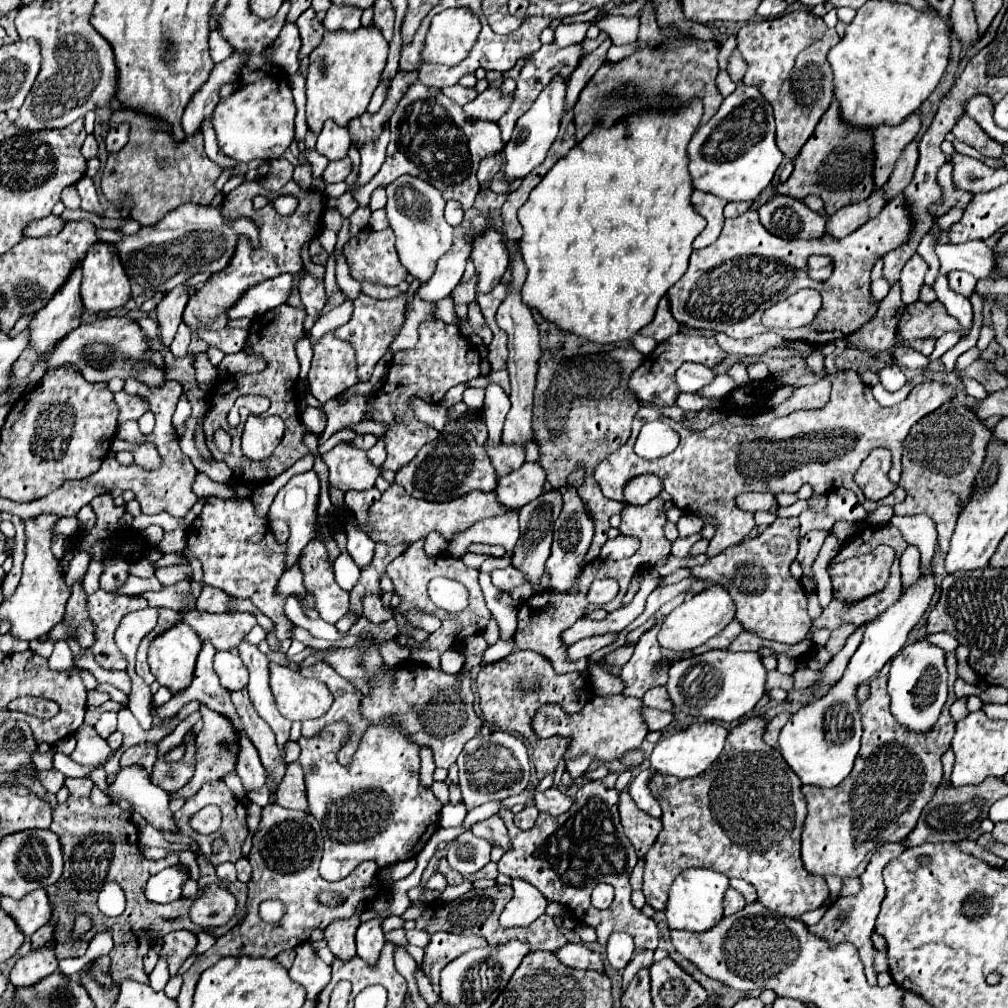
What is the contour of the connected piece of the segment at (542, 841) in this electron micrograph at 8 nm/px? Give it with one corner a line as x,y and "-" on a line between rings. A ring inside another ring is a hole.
608,773
604,779
600,781
588,781
576,795
574,805
570,807
570,811
566,811
560,817
548,817
546,813
540,815
536,827
532,829
532,833
526,833
522,829
516,829
514,825
514,813
510,809
500,809
500,817
504,819
506,827
508,827
508,835
510,835
510,843
512,847
502,855
502,859
498,861
498,871
508,875
508,877
522,877
528,883
532,883
548,901
558,901
564,907
568,907
576,921
586,923
590,927
596,929
598,935
598,943
602,947
608,945
608,937
614,931
622,931
628,933
634,939
636,949
656,949
658,947
658,927
654,923
654,919
642,915
640,909
636,909
630,901
630,893
632,887
628,883
628,877
638,861
632,843
628,841
628,837
624,835
622,823
620,823
620,815
618,815
618,791
616,791
616,773
-
598,879
602,883
610,883
616,889
616,897
614,903
608,909
594,909
594,905
590,903
590,893
592,889
598,885

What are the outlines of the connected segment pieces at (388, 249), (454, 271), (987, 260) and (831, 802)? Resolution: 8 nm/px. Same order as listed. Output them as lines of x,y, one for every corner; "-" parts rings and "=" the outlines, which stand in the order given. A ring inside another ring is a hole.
372,229
360,231
344,245
344,255
350,263
352,277
358,281
380,281
382,285
396,287
406,279
406,269
394,247
392,229
378,233
=
464,239
454,241
450,251
438,259
436,271
428,281
420,285
416,295
422,301
440,301
448,297
464,273
464,265
470,251
472,251
472,243
466,243
=
968,241
968,245
936,245
936,255
940,259
942,273
962,269
972,273
976,279
994,277
996,273
996,253
988,249
984,241
=
950,651
946,655
946,661
948,661
950,693
948,693
948,701
942,709
942,715
940,715
938,723
934,725
932,733
928,733
928,737
916,737
916,733
908,733
908,729
902,729
902,725
896,725
896,721
888,709
888,705
890,705
890,697
886,693
888,677
878,675
876,679
872,679
872,683
870,683
872,695
870,695
870,699
866,699
862,703
864,735
862,735
862,747
856,757
854,769
840,785
836,785
832,789
824,789
824,787
816,787
816,785
802,787
802,793
808,803
808,817
804,821
804,831
802,831
802,861
804,861
804,867
808,873
820,875
820,877
838,875
842,879
856,877
860,863
880,845
880,841
904,841
914,831
922,809
928,805
928,801
932,799
934,791
938,789
938,785
942,781
940,755
950,747
950,741
952,741
954,729
956,729
956,721
950,717
950,711
948,711
948,707
956,699
952,687
954,687
954,681
958,679
958,661
956,661
954,651

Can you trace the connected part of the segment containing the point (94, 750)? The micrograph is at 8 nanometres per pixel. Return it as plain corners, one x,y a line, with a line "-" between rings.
84,723
80,727
80,731
76,733
76,737
78,737
76,751
70,753
72,761
76,761
80,765
86,765
86,767
96,767
96,765
104,763
112,753
112,749
108,747
106,739
102,739
100,735
94,737
92,733
96,733
96,729

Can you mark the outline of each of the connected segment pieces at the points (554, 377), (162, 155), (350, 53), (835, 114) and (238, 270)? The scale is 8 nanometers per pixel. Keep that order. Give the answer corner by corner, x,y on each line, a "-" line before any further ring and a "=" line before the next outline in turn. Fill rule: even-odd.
614,349
610,353
578,355
572,359
558,357
552,351
542,351
540,369
536,377
534,393
534,437
540,441
540,461
548,473
548,483
562,487
572,471
584,469
586,483
578,487
578,493
588,501
592,517
596,521
596,535
588,549
586,559
598,559
602,545
608,541
610,517
622,513
626,503
606,499
594,481
594,467
610,453
620,449
630,437
630,423
636,415
640,401
628,389
630,375
640,367
644,355
636,349
=
120,107
110,117
110,127
122,123
130,125
128,143
108,155
102,171
102,193
114,205
120,203
122,195
130,197
130,217
140,225
154,225
166,215
166,209
176,209
184,203
210,203
214,197
214,181
220,177
222,167
208,159
204,153
202,131
176,141
166,129
160,129
160,119
138,109
=
372,23
368,27
346,31
326,31
322,43
310,53
310,65
306,73
306,123
314,133
320,133
326,119
334,119
346,127
350,117
362,115
370,103
374,89
380,83
386,67
388,41
380,29
=
834,99
832,105
828,107
828,111
822,115
816,131
806,141
804,149
798,153
796,163
794,163
794,171
792,171
790,179
786,183
778,185
776,191
778,193
784,193
784,195
792,195
796,199
802,199
804,195
818,195
824,201
826,215
834,215
840,207
852,205
852,203
858,203
858,201
864,201
874,191
872,167
874,167
874,129
858,127
858,125
852,125
852,123
844,121
842,115
840,115
838,101
=
244,181
240,187
236,187
234,191
230,191
222,203
222,217
226,221
234,221
240,217
252,219
258,225
258,247
252,247
252,243
248,241
248,237
240,235
234,255
228,263
226,269
212,273
208,277
208,281
204,283
202,289
198,289
184,311
184,321
186,325
196,331
198,327
206,327
206,329
222,329
228,325
228,311
236,305
236,301
240,301
240,297
252,287
258,285
266,279
278,277
282,273
298,273
304,269
302,263
302,247
312,241
314,237
320,235
320,225
322,225
322,215
326,209
326,197
320,191
312,191
312,189
302,189
300,185
296,185
294,181
288,181
276,195
294,195
298,197
300,205
296,209
294,215
290,217
282,217
276,213
276,209
272,207
272,203
268,203
262,209
254,209
252,199
262,193
262,195
270,195
270,191
264,191
256,181

